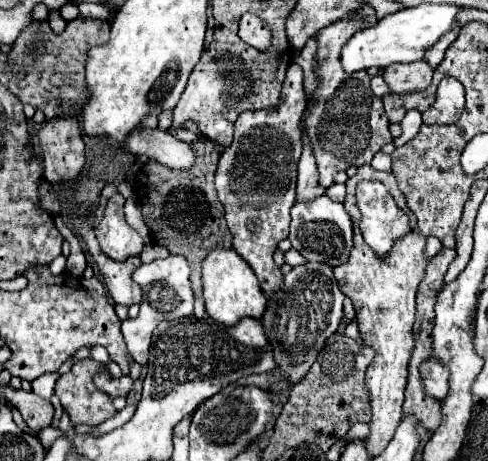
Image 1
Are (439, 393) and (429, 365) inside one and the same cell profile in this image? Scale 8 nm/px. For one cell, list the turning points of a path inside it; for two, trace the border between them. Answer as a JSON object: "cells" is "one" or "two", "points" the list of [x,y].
{"cells":"one","points":[[436,372]]}

